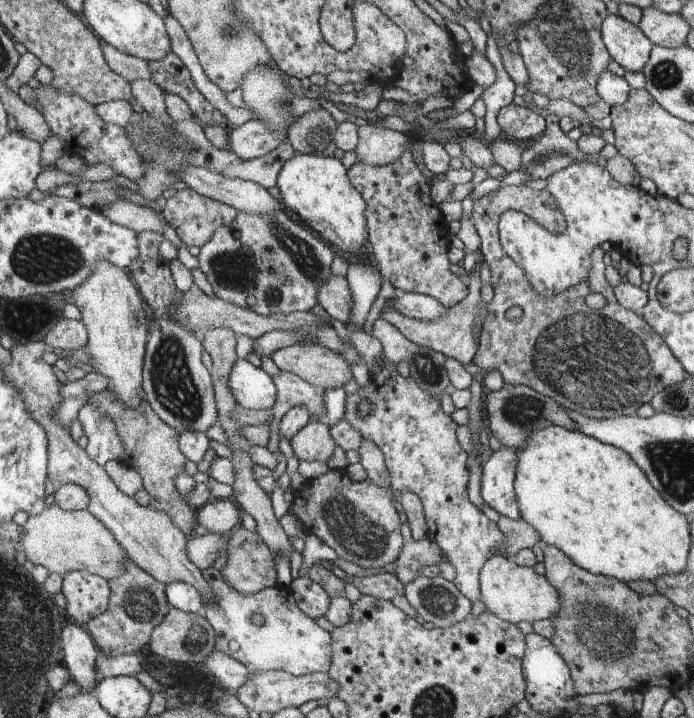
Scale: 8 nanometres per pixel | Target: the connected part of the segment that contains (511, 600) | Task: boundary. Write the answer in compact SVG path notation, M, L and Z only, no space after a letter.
M505 554L494 555L485 563L480 573L480 588L481 601L486 606L486 610L497 618L516 625L522 621L532 623L538 620L550 619L550 616L555 616L560 611L557 588L545 576L537 574L534 568L518 566L513 557Z

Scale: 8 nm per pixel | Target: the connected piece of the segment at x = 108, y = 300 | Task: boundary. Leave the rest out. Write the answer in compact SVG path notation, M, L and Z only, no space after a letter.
M108 260L97 262L97 269L89 278L86 278L77 289L70 292L72 303L78 307L82 314L82 322L88 332L86 352L90 356L90 364L96 370L96 373L106 376L107 390L114 392L120 402L126 406L136 408L144 398L140 398L138 390L142 387L142 360L144 357L144 346L146 346L146 314L142 306L142 298L138 290L132 286L130 276L122 270L121 267L114 266Z

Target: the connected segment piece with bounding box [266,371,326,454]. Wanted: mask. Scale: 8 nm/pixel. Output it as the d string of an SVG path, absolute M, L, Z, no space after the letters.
M281 371L272 378L277 386L277 401L272 408L273 419L270 423L270 437L266 448L273 454L279 450L280 422L286 412L296 406L304 406L312 416L323 419L326 414L326 404L324 404L324 394L318 394L316 386L305 382L292 372Z

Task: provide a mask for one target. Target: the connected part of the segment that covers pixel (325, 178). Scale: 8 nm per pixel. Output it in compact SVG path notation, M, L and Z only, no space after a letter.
M298 153L281 170L277 186L286 210L303 225L310 226L310 230L314 230L323 242L330 242L340 255L350 261L369 250L369 228L365 216L368 204L361 192L350 183L348 168L343 166L342 161L335 157Z

